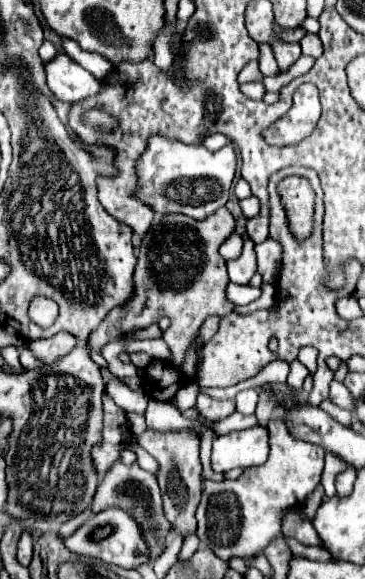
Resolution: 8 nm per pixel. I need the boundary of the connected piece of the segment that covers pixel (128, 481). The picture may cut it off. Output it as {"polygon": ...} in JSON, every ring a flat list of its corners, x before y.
{"polygon":[[123,462,113,464,113,468,99,482,91,508,93,508,93,512,101,512,103,508,109,508,109,506,121,506,121,508,129,510,135,516,135,520,141,522,141,526,145,530,145,538,151,548,151,560,155,560,165,536,171,530,171,528,167,528,167,522,161,514,161,492,159,492,157,478,153,474,141,470,139,464,133,464,133,466,125,466]]}

